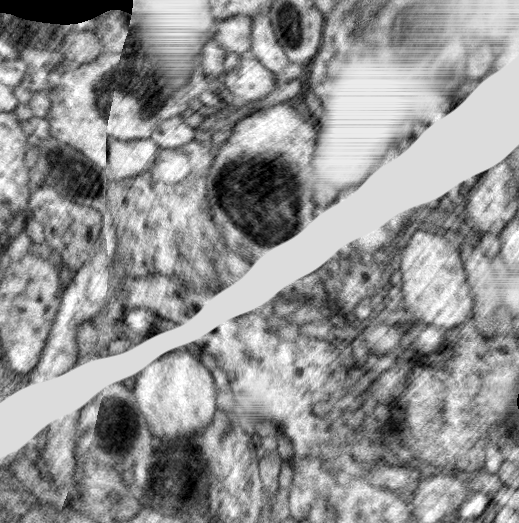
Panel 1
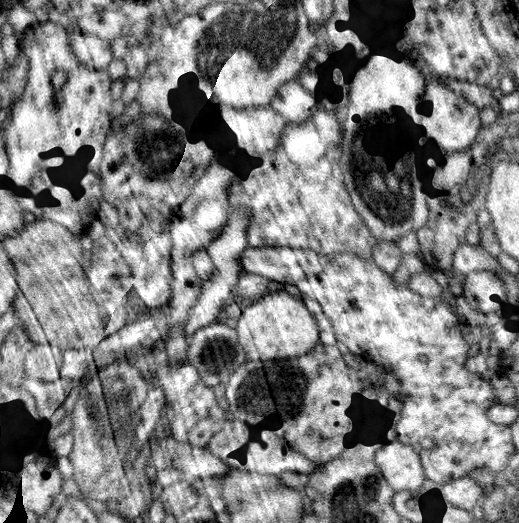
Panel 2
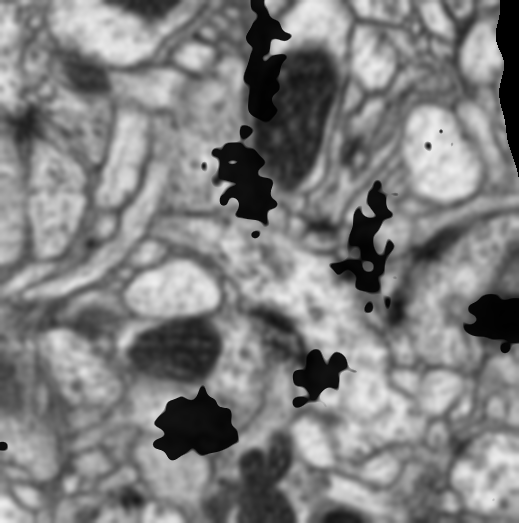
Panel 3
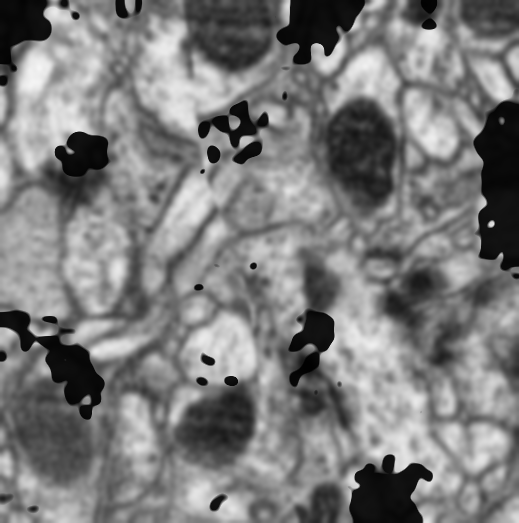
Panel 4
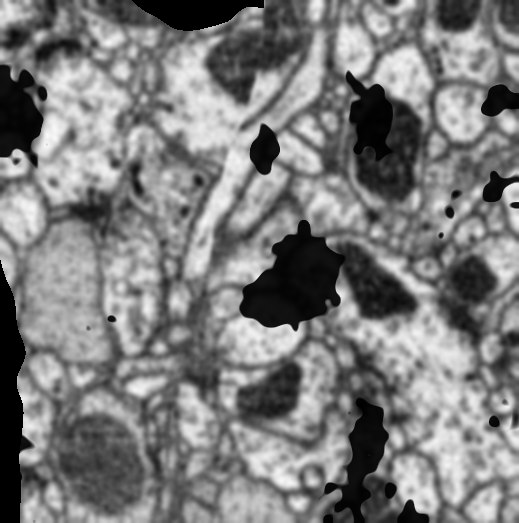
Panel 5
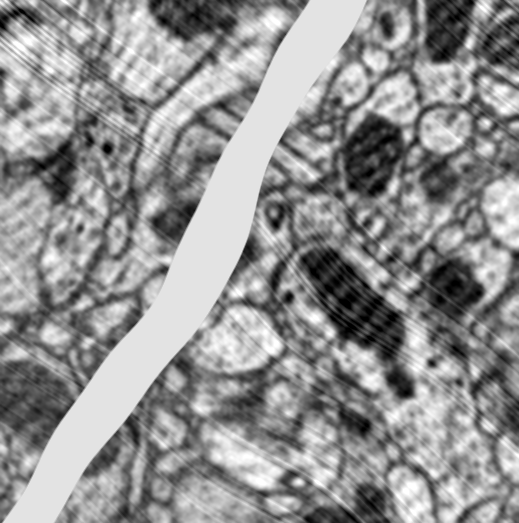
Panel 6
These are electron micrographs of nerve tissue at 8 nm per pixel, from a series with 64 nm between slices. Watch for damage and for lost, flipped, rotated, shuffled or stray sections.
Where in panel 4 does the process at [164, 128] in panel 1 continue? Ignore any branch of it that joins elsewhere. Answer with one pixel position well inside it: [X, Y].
[272, 113]

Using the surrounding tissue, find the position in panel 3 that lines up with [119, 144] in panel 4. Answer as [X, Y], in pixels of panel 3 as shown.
[48, 85]

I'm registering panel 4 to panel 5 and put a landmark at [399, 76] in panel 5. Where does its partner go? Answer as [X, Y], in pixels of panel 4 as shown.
[370, 73]

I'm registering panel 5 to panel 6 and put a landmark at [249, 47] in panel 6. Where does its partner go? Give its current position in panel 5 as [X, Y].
[316, 65]

